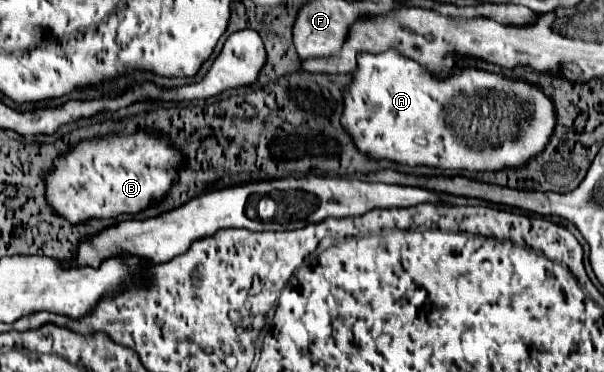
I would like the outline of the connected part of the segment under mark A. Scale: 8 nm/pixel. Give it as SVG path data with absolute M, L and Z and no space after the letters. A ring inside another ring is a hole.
M397 51L377 55L359 55L353 85L345 93L345 109L341 125L349 131L359 151L371 159L391 159L399 163L427 165L455 171L497 171L503 167L521 167L533 155L541 153L553 133L555 113L551 99L525 81L505 81L501 75L465 69L453 69L453 77L437 81L431 73L401 57Z

